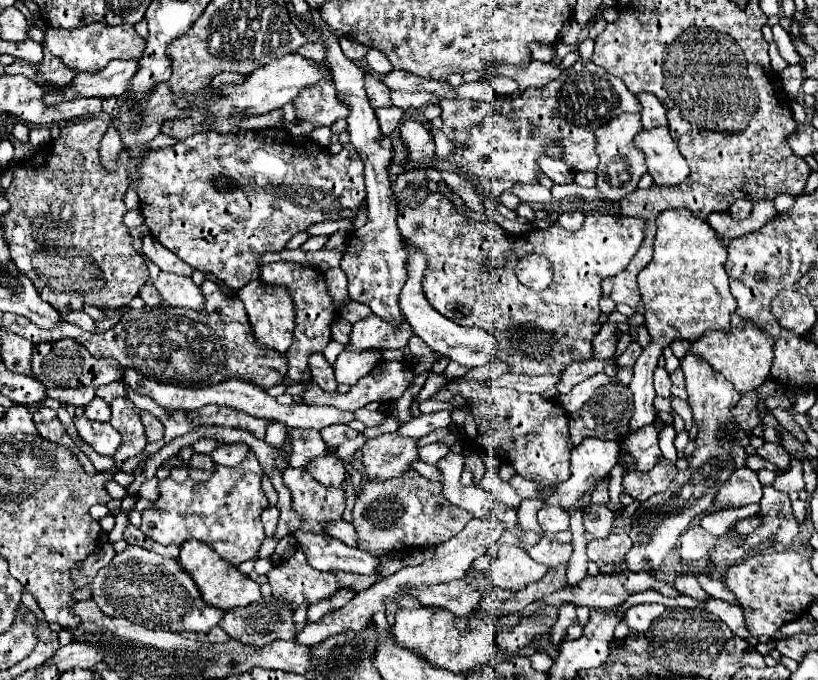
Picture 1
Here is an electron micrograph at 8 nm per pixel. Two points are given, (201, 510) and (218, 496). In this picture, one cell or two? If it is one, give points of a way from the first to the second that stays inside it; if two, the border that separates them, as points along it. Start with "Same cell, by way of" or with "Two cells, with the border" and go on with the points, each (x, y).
Same cell, by way of (215, 502)

